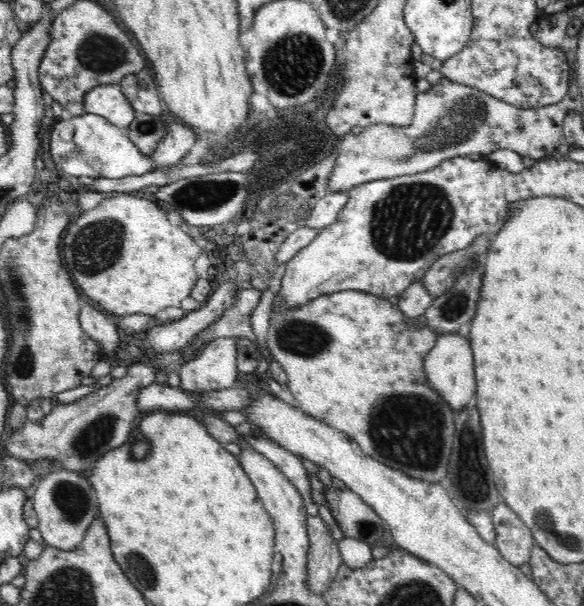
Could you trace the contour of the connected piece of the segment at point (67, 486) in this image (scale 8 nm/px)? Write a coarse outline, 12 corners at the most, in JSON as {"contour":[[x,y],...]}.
{"contour":[[78,472],[41,476],[31,499],[44,542],[75,550],[100,516]]}

